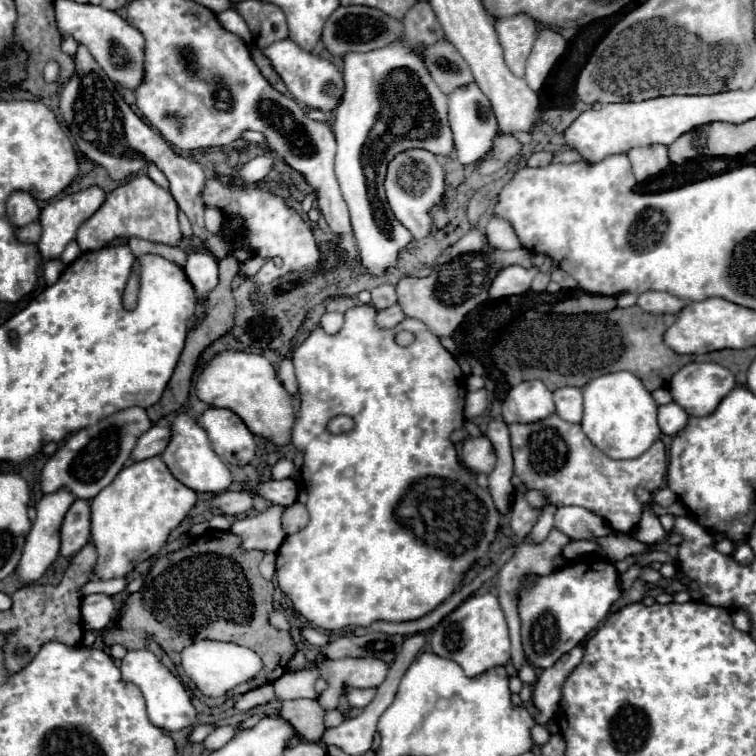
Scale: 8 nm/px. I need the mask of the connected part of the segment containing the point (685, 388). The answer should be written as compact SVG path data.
M688 363L686 367L682 367L670 381L670 393L672 399L688 413L694 417L704 417L714 413L714 409L718 407L718 403L736 387L734 375L718 365L718 363Z

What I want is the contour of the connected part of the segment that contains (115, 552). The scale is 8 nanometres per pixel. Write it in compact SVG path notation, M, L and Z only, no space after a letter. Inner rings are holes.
M150 457L124 467L114 483L92 499L92 543L98 549L96 577L122 577L130 573L138 561L156 557L162 551L168 533L190 513L196 501L198 493L182 485L160 457Z

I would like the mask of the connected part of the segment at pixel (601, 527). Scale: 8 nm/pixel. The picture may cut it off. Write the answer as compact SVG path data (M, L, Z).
M558 507L554 515L554 527L566 533L570 539L596 539L610 533L608 523L590 513L584 507Z

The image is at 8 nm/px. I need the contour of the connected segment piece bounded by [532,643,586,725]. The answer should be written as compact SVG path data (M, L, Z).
M584 643L576 645L572 651L562 655L558 659L558 663L554 663L554 667L544 669L544 673L538 677L538 681L534 685L532 701L538 707L538 723L540 725L546 725L554 717L558 703L562 699L562 683L568 679L570 671L582 661L584 651L586 651Z

